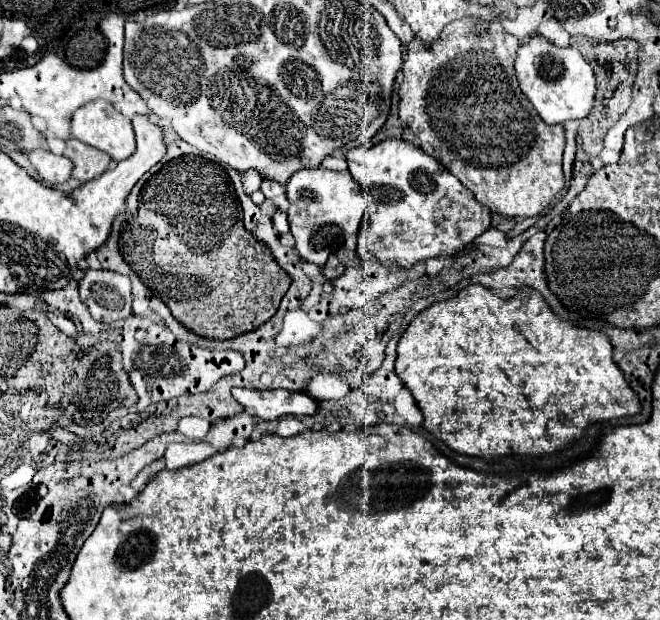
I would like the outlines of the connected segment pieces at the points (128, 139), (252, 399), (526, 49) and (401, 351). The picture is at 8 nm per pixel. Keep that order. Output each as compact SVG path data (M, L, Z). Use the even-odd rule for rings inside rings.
M90 101L86 105L82 105L80 109L76 109L76 113L72 115L72 137L86 143L86 145L92 145L104 153L108 153L114 161L120 161L120 159L128 159L134 149L136 149L136 143L134 143L134 129L132 129L132 123L126 115L122 115L120 111L116 111L112 107L112 103L108 101Z
M234 387L232 397L244 407L256 411L256 417L272 421L282 415L314 415L316 401L300 391L274 389L274 391L256 391Z
M532 35L522 41L516 55L516 77L522 93L530 99L538 115L550 123L564 123L568 119L582 119L590 113L596 83L592 67L584 61L584 57L576 49L562 49L552 45L542 35Z
M472 283L472 285L464 287L460 293L456 293L452 299L434 303L428 309L420 311L410 321L406 331L402 333L396 351L398 351L396 373L402 379L402 383L412 391L420 411L424 415L424 427L458 453L476 455L476 457L484 457L484 459L492 459L492 457L500 457L500 455L508 455L508 453L546 455L546 453L554 453L554 451L566 447L568 443L572 443L574 439L578 439L582 435L582 429L588 423L608 421L610 417L624 417L624 415L640 413L640 401L638 401L636 393L630 389L628 381L624 379L624 373L620 371L620 367L614 361L614 347L612 347L608 335L598 329L578 327L576 323L556 315L550 309L550 305L546 303L546 299L536 289L532 289L532 287L528 289L528 285L522 285L522 289L516 287L514 297L502 299L492 289L488 289L480 283Z

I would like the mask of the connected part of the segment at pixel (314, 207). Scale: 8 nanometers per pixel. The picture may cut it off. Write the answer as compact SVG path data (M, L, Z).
M324 167L302 169L292 175L286 183L286 197L290 201L288 223L296 239L296 249L304 261L316 265L324 265L332 253L344 247L348 235L358 233L368 205L360 183L348 171L328 171Z

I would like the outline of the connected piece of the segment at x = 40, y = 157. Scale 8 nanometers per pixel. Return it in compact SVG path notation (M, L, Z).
M44 149L32 151L30 153L30 163L38 173L38 181L46 183L50 187L66 183L72 175L72 167L74 167L72 161L68 161L66 157L54 155L54 153L44 151Z

